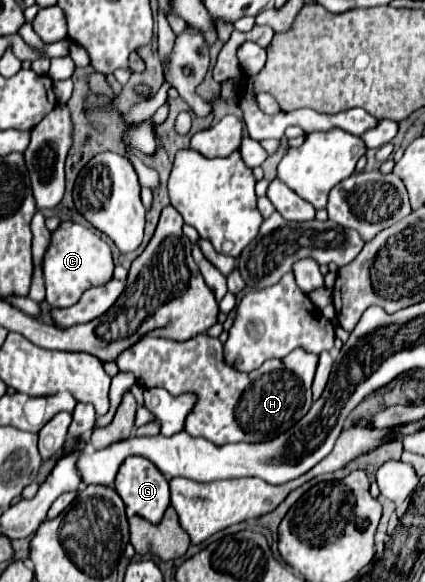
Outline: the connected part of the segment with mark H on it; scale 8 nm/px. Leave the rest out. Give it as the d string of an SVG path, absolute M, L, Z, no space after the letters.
M198 334L186 342L168 338L140 338L114 360L122 372L132 372L138 386L160 386L172 396L196 392L198 402L186 418L186 432L202 436L218 446L230 442L264 442L294 426L312 406L312 380L318 356L302 348L288 356L266 360L258 370L242 374L222 358L222 342L208 334Z

